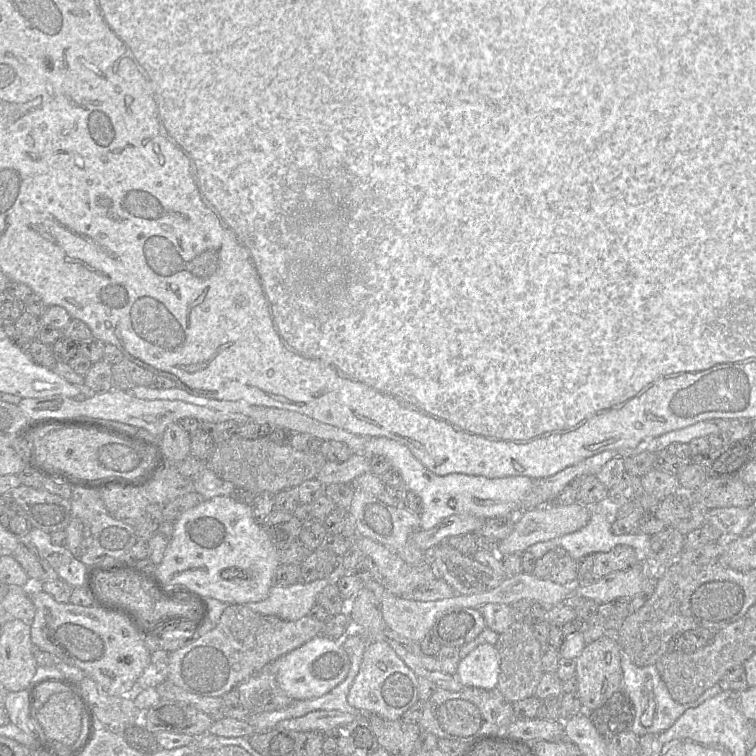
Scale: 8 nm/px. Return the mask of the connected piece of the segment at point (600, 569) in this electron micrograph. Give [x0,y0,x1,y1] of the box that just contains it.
[576,545,640,585]

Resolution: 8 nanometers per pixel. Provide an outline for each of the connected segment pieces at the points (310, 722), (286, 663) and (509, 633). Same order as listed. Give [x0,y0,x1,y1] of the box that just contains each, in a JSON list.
[[275,710,355,732],[270,635,350,700],[494,622,544,703]]

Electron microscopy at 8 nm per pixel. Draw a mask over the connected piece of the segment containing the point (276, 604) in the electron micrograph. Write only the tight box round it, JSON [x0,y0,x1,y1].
[245,565,353,621]

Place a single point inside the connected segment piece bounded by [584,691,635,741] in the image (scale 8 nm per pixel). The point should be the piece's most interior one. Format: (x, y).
(616, 715)

